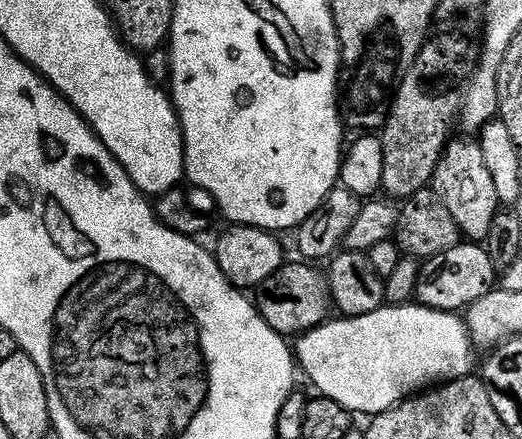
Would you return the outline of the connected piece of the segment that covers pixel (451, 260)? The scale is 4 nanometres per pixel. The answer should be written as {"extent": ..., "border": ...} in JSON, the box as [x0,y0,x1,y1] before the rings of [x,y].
{"extent":[414,243,496,311],"border":[[[455,243],[443,253],[433,252],[421,262],[418,282],[414,288],[417,304],[427,305],[430,309],[462,311],[480,295],[490,292],[496,285],[496,262],[491,250],[481,249],[478,245]]]}

